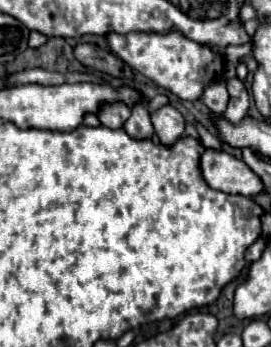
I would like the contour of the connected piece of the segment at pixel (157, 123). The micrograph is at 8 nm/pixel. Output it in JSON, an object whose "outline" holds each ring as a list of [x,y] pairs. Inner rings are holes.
{"outline":[[[165,105],[159,111],[155,111],[151,115],[151,121],[153,121],[155,133],[159,135],[159,139],[161,139],[161,143],[165,147],[171,147],[183,135],[183,131],[185,131],[185,119],[171,105]]]}

